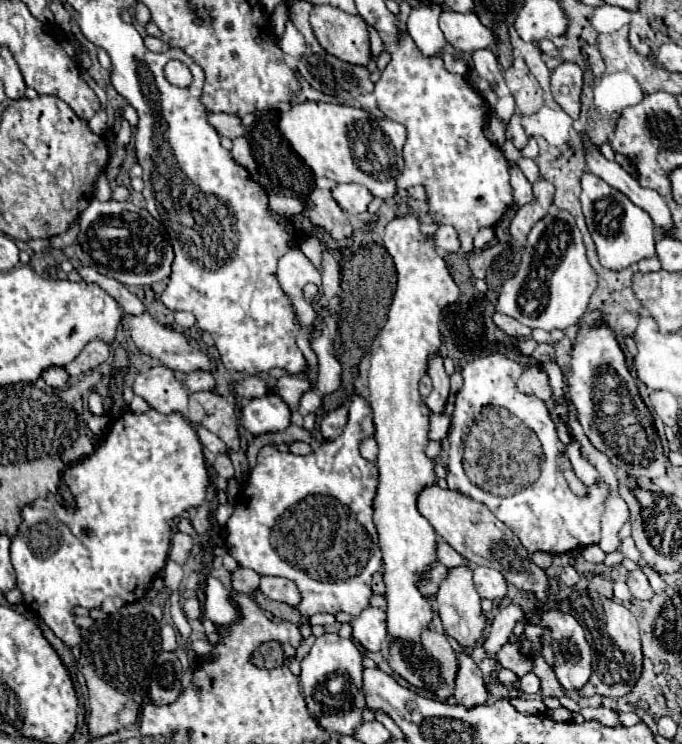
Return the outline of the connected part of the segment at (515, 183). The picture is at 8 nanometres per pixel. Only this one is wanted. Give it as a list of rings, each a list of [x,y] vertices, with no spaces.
[[[510,164],[510,174],[512,174],[512,190],[514,190],[514,206],[522,208],[524,204],[532,202],[532,184],[526,180],[522,170],[516,164]]]

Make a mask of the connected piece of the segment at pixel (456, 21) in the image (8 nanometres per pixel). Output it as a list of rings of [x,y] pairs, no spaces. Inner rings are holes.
[[[446,10],[440,14],[440,30],[444,32],[446,42],[450,42],[456,50],[474,52],[480,48],[488,48],[496,38],[486,28],[474,12],[460,14]]]

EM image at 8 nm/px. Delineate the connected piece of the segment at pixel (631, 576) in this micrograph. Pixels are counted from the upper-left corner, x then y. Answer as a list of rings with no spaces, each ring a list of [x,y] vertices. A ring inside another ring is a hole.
[[[640,570],[628,572],[626,584],[628,584],[632,596],[638,598],[638,600],[648,600],[648,598],[652,598],[652,594],[654,594],[652,588],[650,588],[650,584],[648,584],[648,578],[646,578]]]

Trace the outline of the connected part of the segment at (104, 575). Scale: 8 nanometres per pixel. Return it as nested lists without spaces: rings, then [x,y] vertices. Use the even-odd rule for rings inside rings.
[[[150,408],[144,414],[126,412],[114,420],[104,442],[90,456],[64,470],[64,482],[70,486],[76,508],[72,511],[52,509],[56,508],[56,502],[50,498],[38,498],[24,506],[20,510],[22,524],[12,538],[10,556],[24,602],[38,612],[44,624],[66,646],[76,646],[80,642],[80,630],[74,624],[72,608],[98,608],[104,614],[114,614],[122,606],[144,598],[150,582],[166,564],[172,534],[168,520],[204,502],[208,470],[202,444],[192,424],[182,414],[166,416]]]

